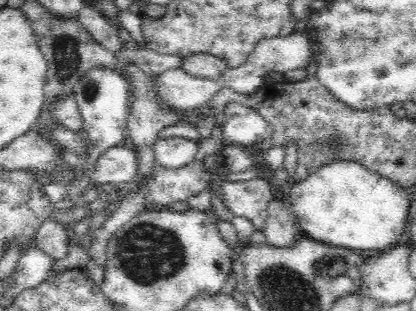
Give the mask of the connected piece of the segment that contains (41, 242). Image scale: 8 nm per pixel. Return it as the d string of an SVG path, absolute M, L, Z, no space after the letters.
M46 220L37 231L33 246L47 253L54 262L65 260L70 253L72 236L57 221Z

